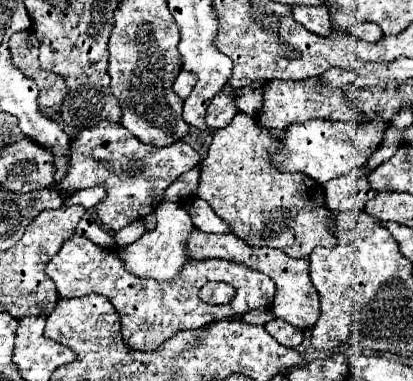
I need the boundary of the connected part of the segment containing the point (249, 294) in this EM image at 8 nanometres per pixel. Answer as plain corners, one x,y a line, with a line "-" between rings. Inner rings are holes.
72,235
58,255
48,263
46,273
50,279
56,281
60,297
84,297
91,293
104,295
114,305
122,321
122,335
124,341
134,349
156,349
158,343
170,339
176,331
182,329
196,329
212,321
220,321
232,315
244,315
252,309
270,309
272,299
276,295
276,285
270,277
248,271
248,267
230,263
230,261
188,261
178,277
168,281
156,279
140,279
126,271
124,259
114,249
104,249
94,245
90,239
-
206,281
224,281
236,289
234,299
228,305
206,305
200,303
198,291

